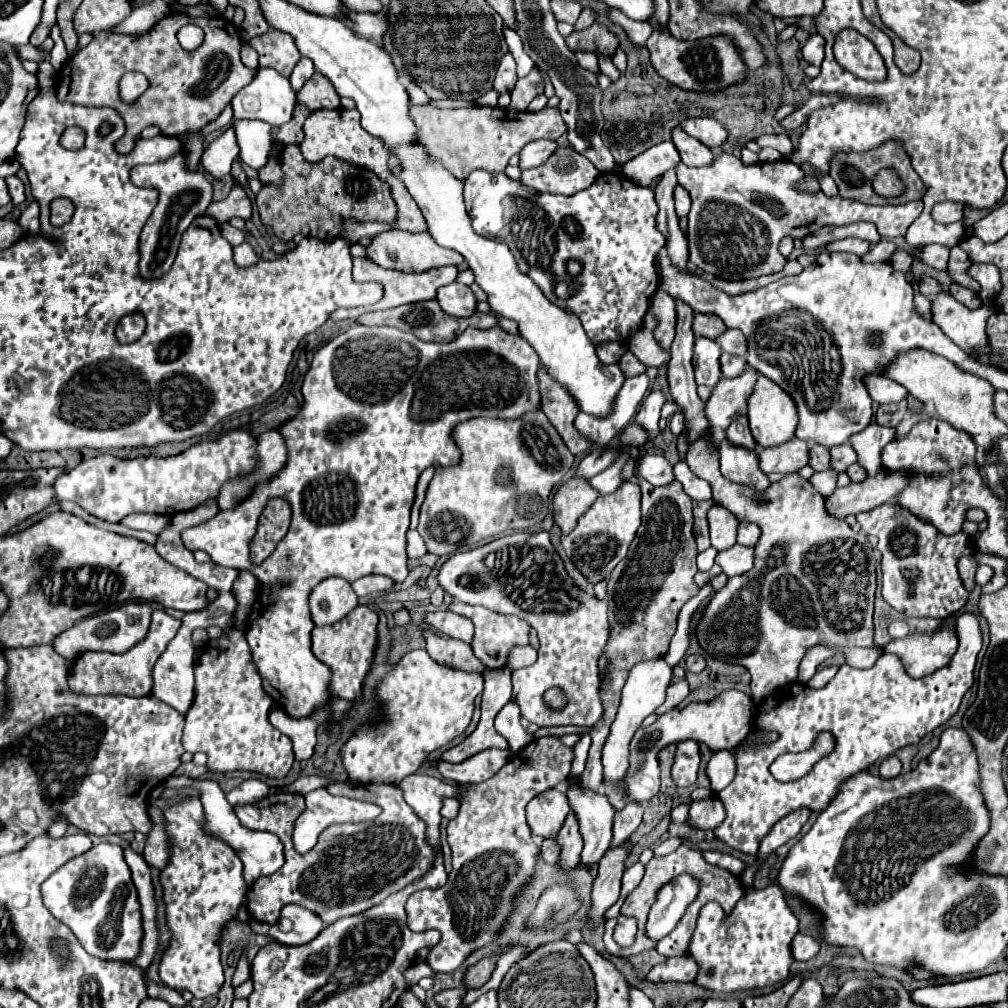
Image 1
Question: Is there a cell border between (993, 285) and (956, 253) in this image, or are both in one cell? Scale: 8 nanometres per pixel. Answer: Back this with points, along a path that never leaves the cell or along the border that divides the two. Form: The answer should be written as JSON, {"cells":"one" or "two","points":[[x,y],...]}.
{"cells":"two","points":[[972,263],[972,266],[967,270],[967,274],[969,276],[972,276],[973,280],[976,280],[981,285],[981,291],[978,293]]}

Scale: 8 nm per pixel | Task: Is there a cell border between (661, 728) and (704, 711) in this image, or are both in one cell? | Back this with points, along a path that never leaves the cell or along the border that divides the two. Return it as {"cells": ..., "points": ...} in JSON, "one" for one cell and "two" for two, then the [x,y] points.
{"cells":"one","points":[[683,721]]}

